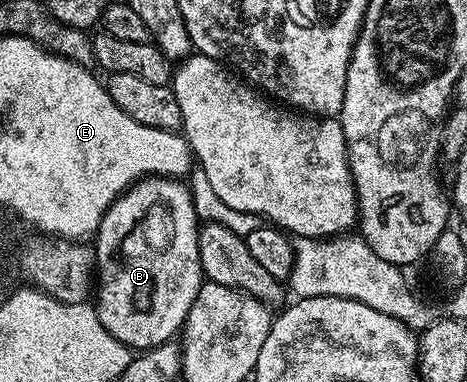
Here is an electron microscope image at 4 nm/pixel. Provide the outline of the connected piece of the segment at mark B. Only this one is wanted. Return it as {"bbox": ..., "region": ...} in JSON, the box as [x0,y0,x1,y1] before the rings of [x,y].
{"bbox":[93,177,205,351],"region":[[[144,177],[111,204],[99,224],[93,245],[97,266],[97,296],[93,308],[105,331],[132,351],[146,351],[168,344],[174,338],[171,336],[182,330],[189,307],[193,307],[193,299],[197,299],[197,291],[205,280],[199,254],[201,218],[195,211],[195,198],[190,188],[183,184],[174,177]]]}

